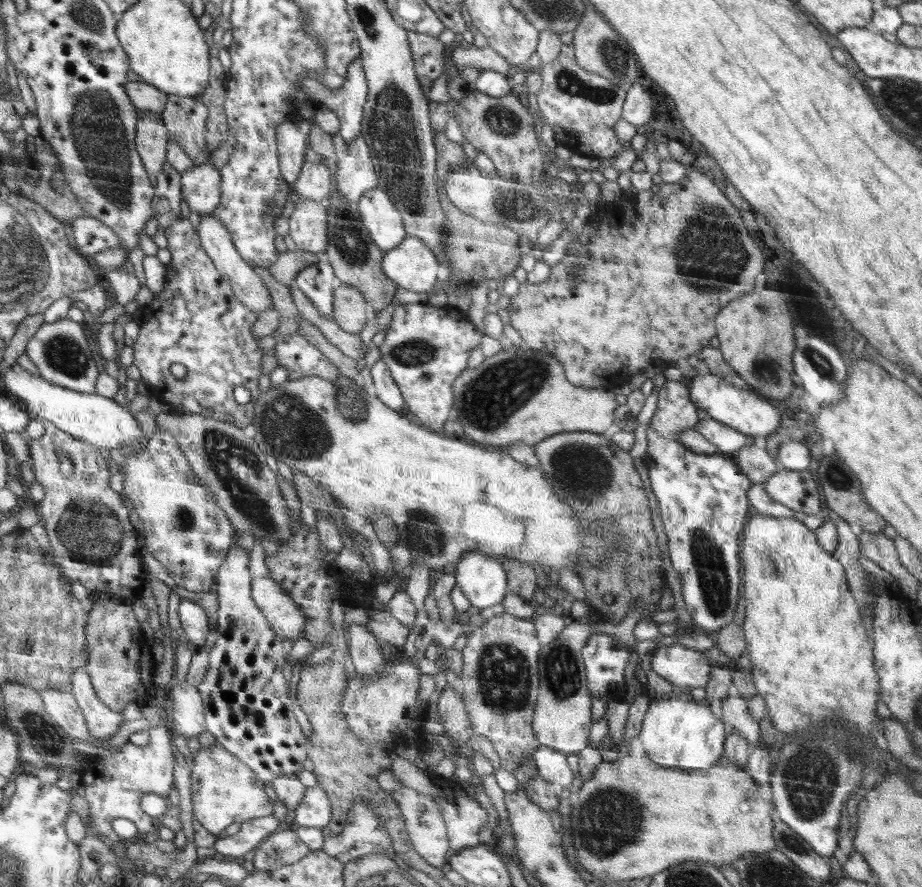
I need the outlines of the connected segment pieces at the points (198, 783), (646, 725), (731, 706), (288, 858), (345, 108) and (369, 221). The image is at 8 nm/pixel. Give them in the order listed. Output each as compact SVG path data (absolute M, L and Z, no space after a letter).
M215 742L202 746L195 756L192 773L194 816L214 836L228 830L232 824L242 824L253 818L270 816L272 804L268 802L264 787L256 773L236 753Z
M682 694L670 700L652 702L646 711L638 738L642 741L646 757L650 757L656 764L676 768L680 766L682 770L702 770L714 766L720 760L725 749L726 734L724 724L714 717L708 705L700 704L687 694Z
M742 697L724 698L722 700L721 719L728 723L731 728L735 728L735 731L748 741L750 754L758 745L760 727L759 722L756 722L749 713L746 699Z
M294 827L276 831L266 838L256 849L253 865L258 871L271 871L294 864L304 858L310 848L298 839Z
M362 52L348 66L349 79L338 90L328 90L326 86L322 86L308 77L300 78L300 89L315 103L336 114L340 120L338 134L343 138L348 149L350 144L361 134L363 107L368 93L361 55Z
M378 188L367 190L356 204L358 216L376 245L388 249L398 247L406 239L400 212L386 192Z

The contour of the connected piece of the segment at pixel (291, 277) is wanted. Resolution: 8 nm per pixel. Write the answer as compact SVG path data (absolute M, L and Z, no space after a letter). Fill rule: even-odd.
M296 248L294 251L281 253L278 262L271 264L267 269L276 282L291 287L294 285L295 275L316 262L318 262L316 252Z

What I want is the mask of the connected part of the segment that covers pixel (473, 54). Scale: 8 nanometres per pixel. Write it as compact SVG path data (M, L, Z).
M455 43L450 59L455 69L471 66L480 69L480 71L492 70L507 74L510 68L510 62L490 46L478 48Z

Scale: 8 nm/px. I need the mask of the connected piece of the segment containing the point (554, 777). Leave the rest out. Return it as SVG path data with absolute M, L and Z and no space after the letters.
M540 745L532 755L538 767L538 776L551 783L560 784L566 791L572 787L574 772L568 767L567 755L557 750Z

